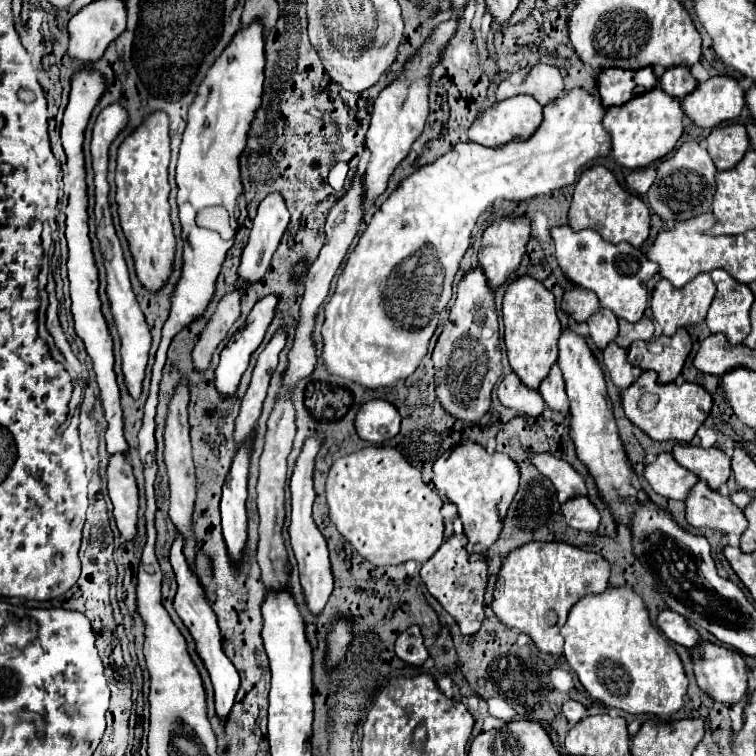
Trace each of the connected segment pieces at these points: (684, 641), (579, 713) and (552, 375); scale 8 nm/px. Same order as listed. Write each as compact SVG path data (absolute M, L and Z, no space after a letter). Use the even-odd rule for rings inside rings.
M662 610L658 616L658 628L676 644L684 646L684 648L696 648L702 638L696 632L696 628L692 628L688 624L688 620L672 610Z
M568 700L568 702L562 706L562 712L564 712L564 716L568 718L568 722L570 722L570 726L572 726L572 724L576 724L576 722L582 720L586 708L584 708L580 702L576 702L576 700Z
M554 364L552 370L548 372L548 376L540 382L538 392L542 394L544 402L552 410L568 410L568 396L566 396L566 390L564 390L564 378L562 378L558 364Z

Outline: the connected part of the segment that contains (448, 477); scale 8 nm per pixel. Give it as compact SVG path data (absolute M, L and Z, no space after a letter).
M470 440L454 446L450 452L444 452L434 462L432 482L440 494L446 494L446 498L452 504L456 504L464 524L464 532L468 536L470 552L486 552L498 540L502 520L518 490L518 480L520 480L518 464L508 454L502 452L488 454L480 444Z

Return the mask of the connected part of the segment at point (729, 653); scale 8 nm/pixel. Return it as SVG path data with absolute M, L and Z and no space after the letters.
M704 642L700 660L696 658L694 674L698 686L716 702L732 706L748 694L748 672L740 652Z

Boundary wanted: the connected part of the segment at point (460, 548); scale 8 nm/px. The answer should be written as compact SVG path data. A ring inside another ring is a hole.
M452 534L440 550L422 566L420 576L428 588L428 592L442 604L442 608L452 614L462 630L462 634L476 634L482 620L484 620L484 590L486 590L486 558L482 554L468 554L466 552L466 536Z

